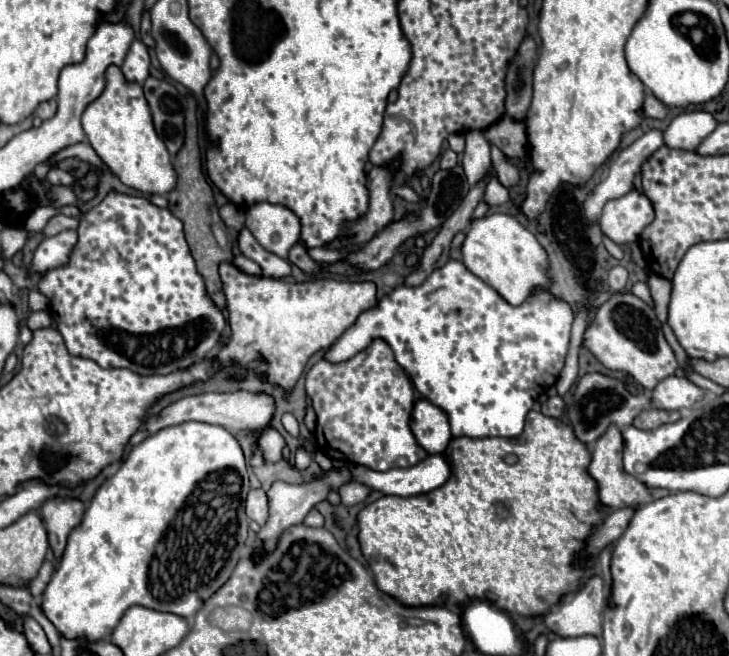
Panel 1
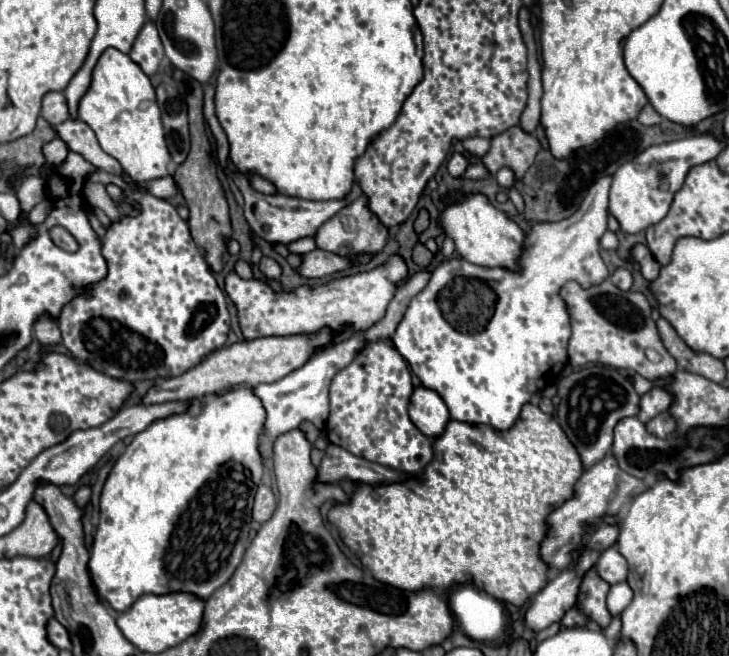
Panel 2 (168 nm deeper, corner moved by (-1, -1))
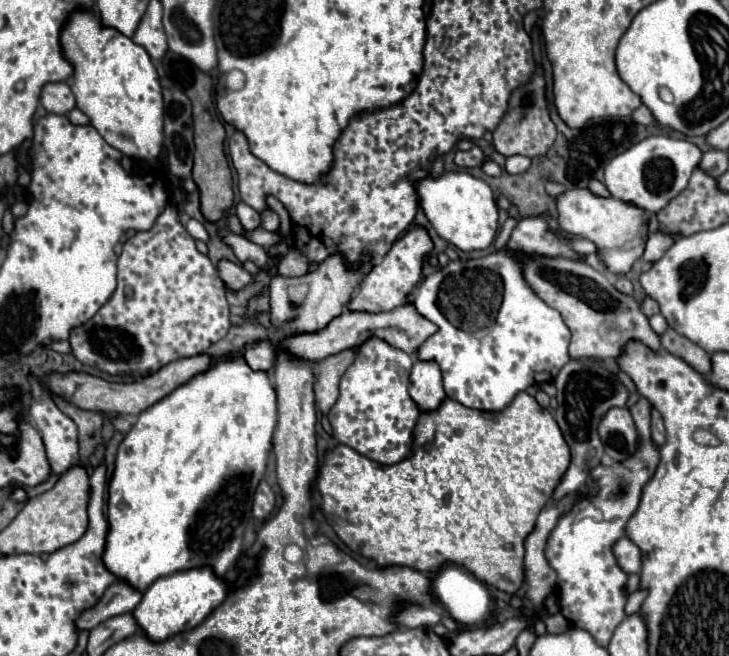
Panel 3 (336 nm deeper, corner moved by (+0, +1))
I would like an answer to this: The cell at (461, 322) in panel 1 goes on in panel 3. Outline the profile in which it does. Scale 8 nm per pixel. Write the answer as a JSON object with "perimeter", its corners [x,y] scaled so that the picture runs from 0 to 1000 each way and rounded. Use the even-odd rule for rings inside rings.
{"perimeter":[[[716,332],[694,381],[664,393],[647,396],[620,396],[612,409],[587,421],[571,439],[571,473],[601,497],[601,506],[590,512],[573,534],[576,549],[598,549],[606,564],[612,604],[628,610],[642,622],[683,628],[694,622],[711,598],[719,598],[730,585],[760,582],[768,561],[782,549],[779,524],[782,503],[774,494],[768,476],[743,460],[724,436],[716,421],[716,402],[711,402],[700,384],[727,384],[727,390],[776,390],[793,393],[782,372],[752,354],[746,332]]]}

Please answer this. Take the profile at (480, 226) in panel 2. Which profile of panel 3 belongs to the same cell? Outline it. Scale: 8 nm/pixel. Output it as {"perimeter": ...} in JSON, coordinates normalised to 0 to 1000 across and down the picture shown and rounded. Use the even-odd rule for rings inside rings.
{"perimeter":[[[606,262],[604,268],[587,265],[584,271],[571,274],[568,287],[584,332],[612,369],[620,369],[636,384],[664,381],[678,369],[683,351],[683,314],[664,274],[650,271],[642,262]]]}

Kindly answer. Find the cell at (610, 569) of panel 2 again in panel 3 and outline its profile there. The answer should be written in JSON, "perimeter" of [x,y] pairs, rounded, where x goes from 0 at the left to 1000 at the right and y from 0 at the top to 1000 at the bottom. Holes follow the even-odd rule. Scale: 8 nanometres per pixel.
{"perimeter":[[[853,817],[842,832],[842,845],[845,845],[848,860],[856,872],[872,875],[881,869],[881,841],[864,820]]]}

